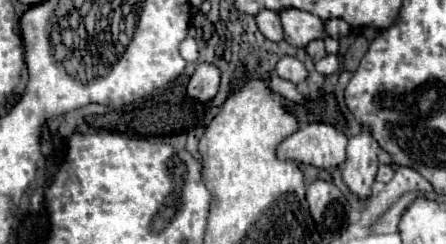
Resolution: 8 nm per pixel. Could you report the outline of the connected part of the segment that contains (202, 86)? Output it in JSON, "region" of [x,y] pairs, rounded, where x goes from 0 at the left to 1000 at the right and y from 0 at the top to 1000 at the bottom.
{"region":[[[448,258],[439,275],[439,291],[435,291],[435,307],[426,316],[417,389],[426,406],[462,422],[462,414],[484,398],[489,348],[493,348],[493,291],[489,291],[489,275],[471,266],[471,258]]]}

